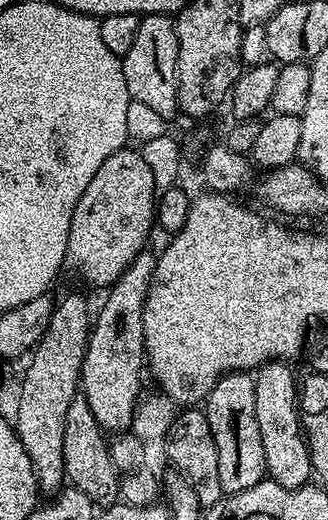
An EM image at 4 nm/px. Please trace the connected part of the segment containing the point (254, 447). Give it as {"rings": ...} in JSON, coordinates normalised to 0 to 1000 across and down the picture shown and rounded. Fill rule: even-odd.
{"rings":[[[762,715],[680,719],[640,748],[622,769],[622,794],[646,823],[646,846],[659,846],[659,869],[671,877],[671,931],[680,952],[744,946],[811,912],[805,854],[793,854],[793,815],[780,815],[780,738]]]}

